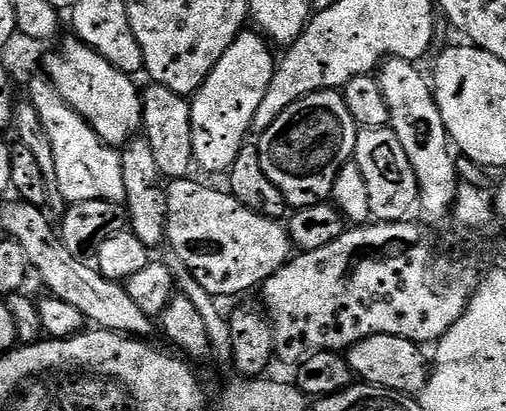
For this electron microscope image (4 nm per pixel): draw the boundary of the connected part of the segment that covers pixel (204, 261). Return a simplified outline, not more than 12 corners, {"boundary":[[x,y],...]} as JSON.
{"boundary":[[171,180],[169,251],[238,296],[292,259],[285,223]]}

